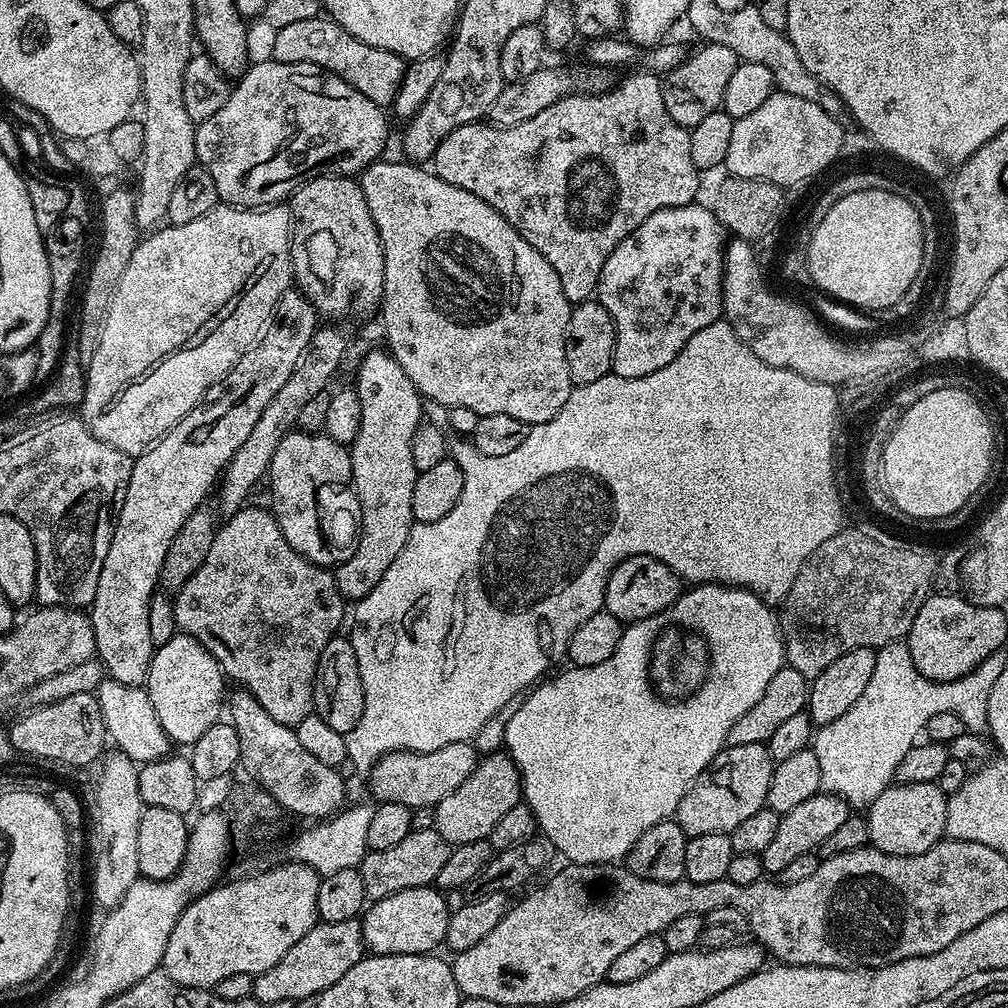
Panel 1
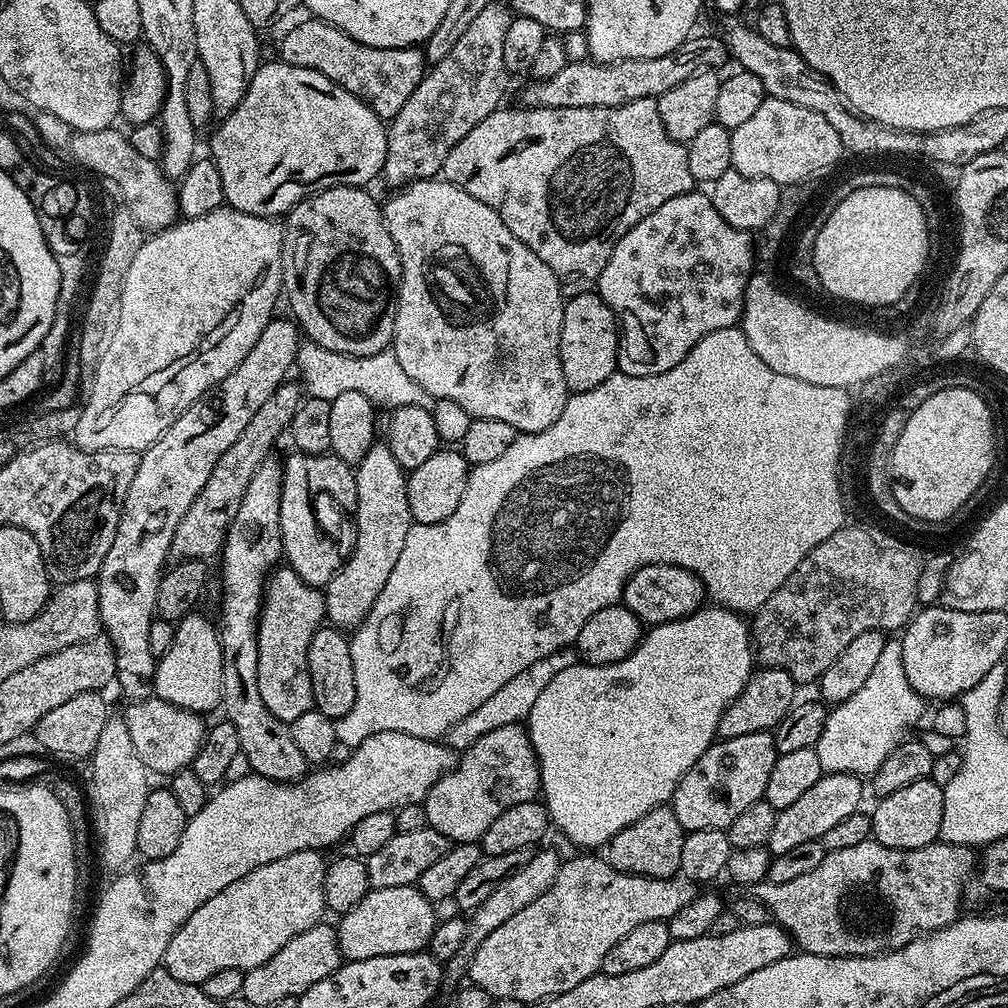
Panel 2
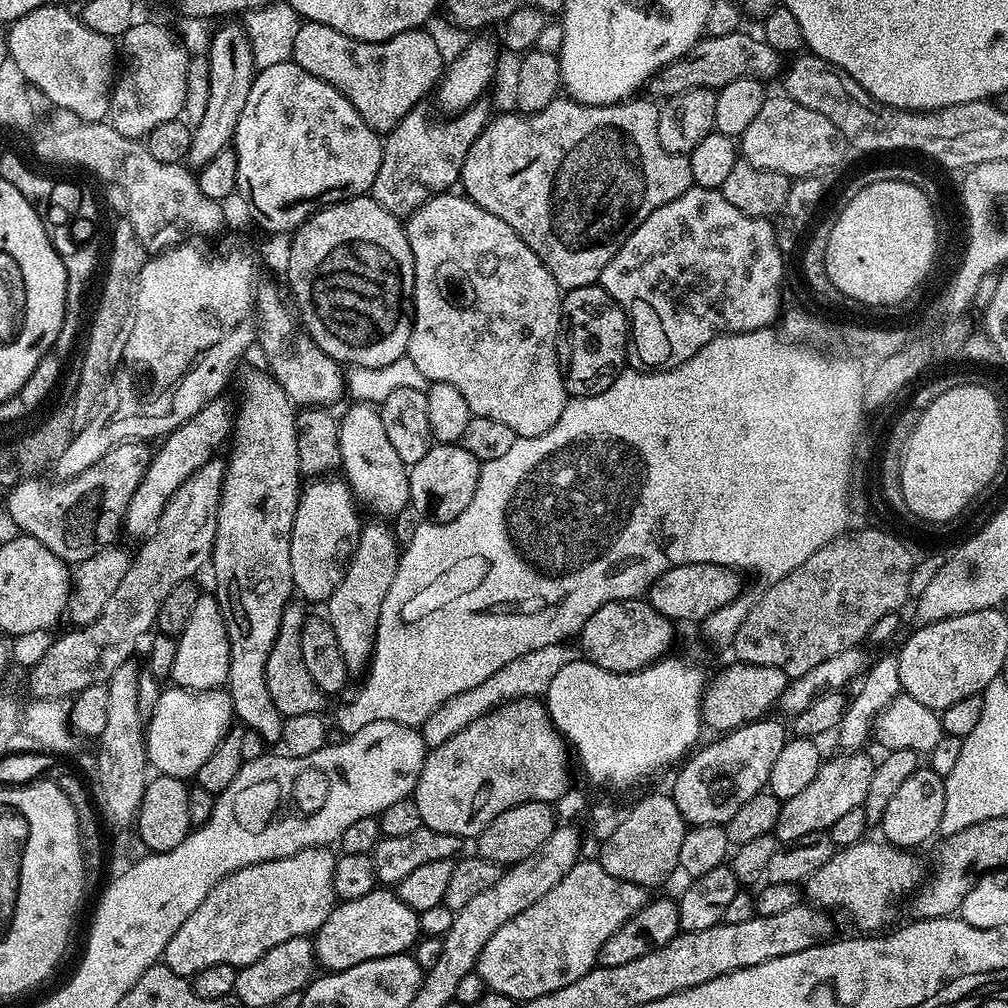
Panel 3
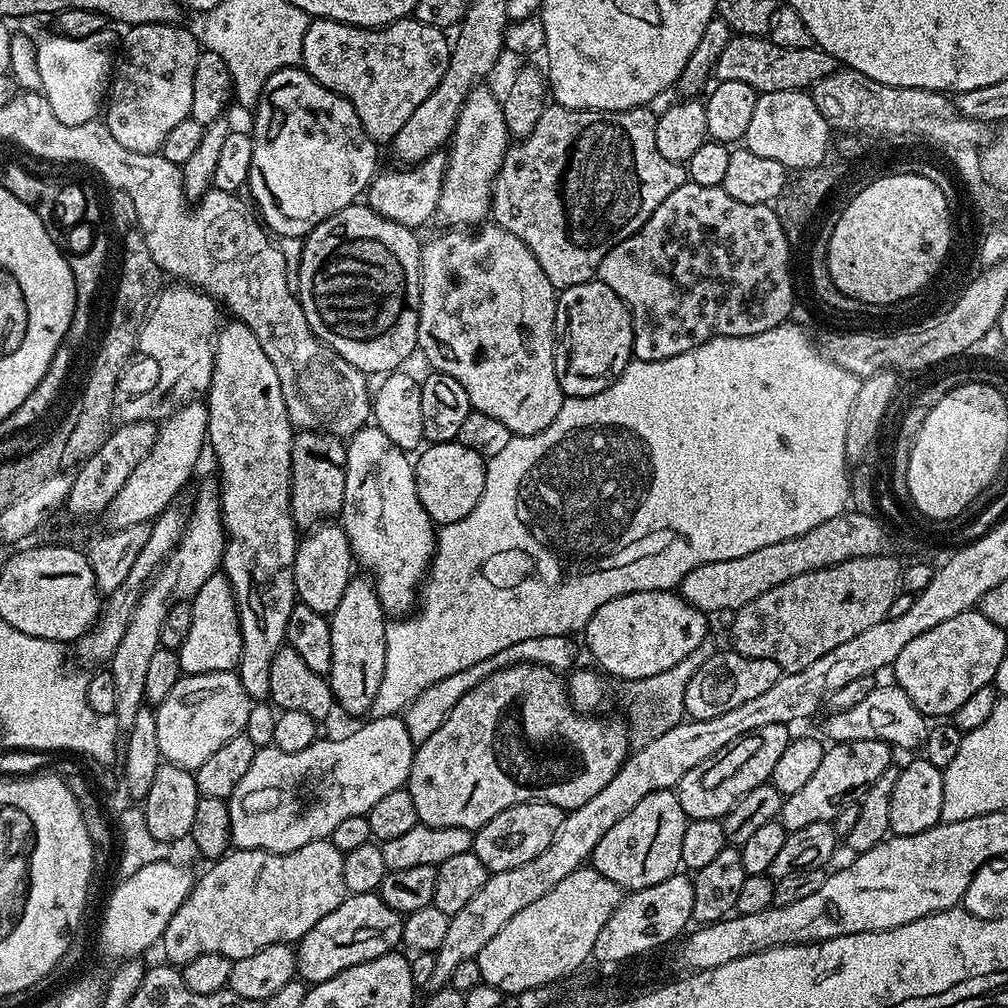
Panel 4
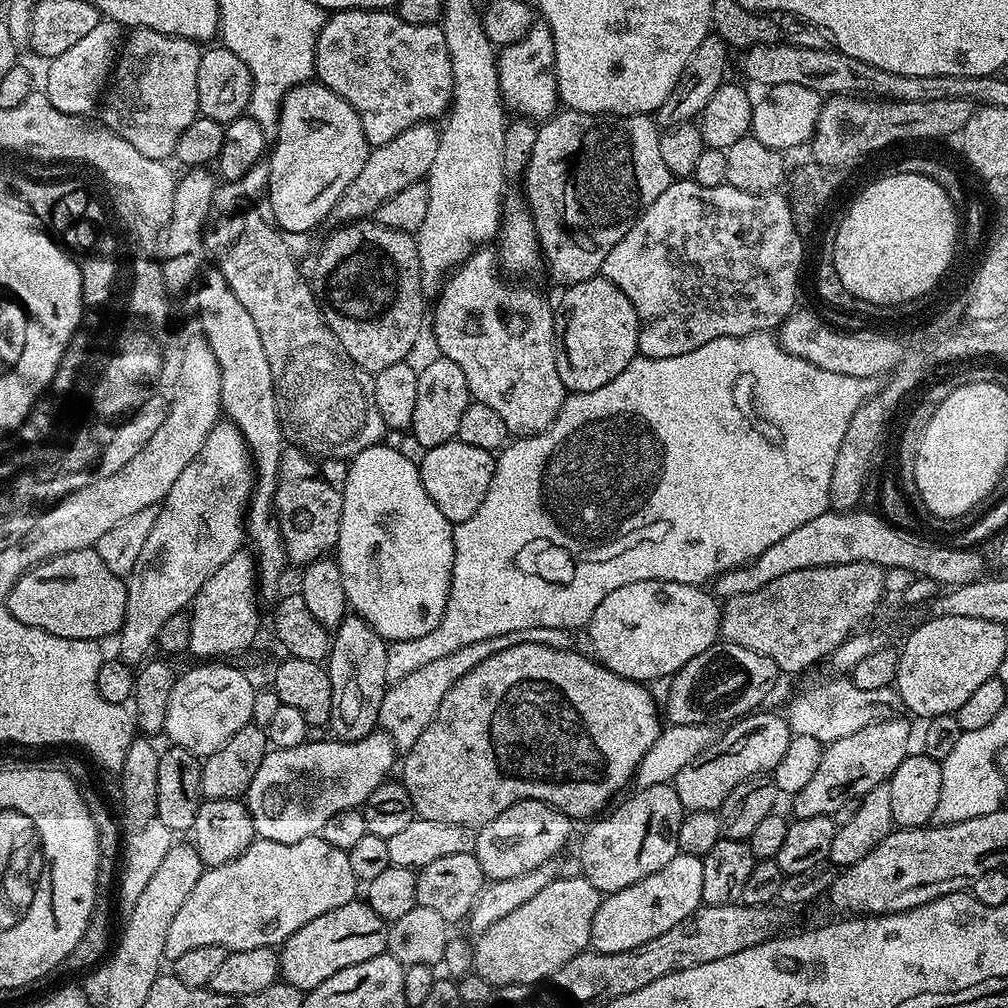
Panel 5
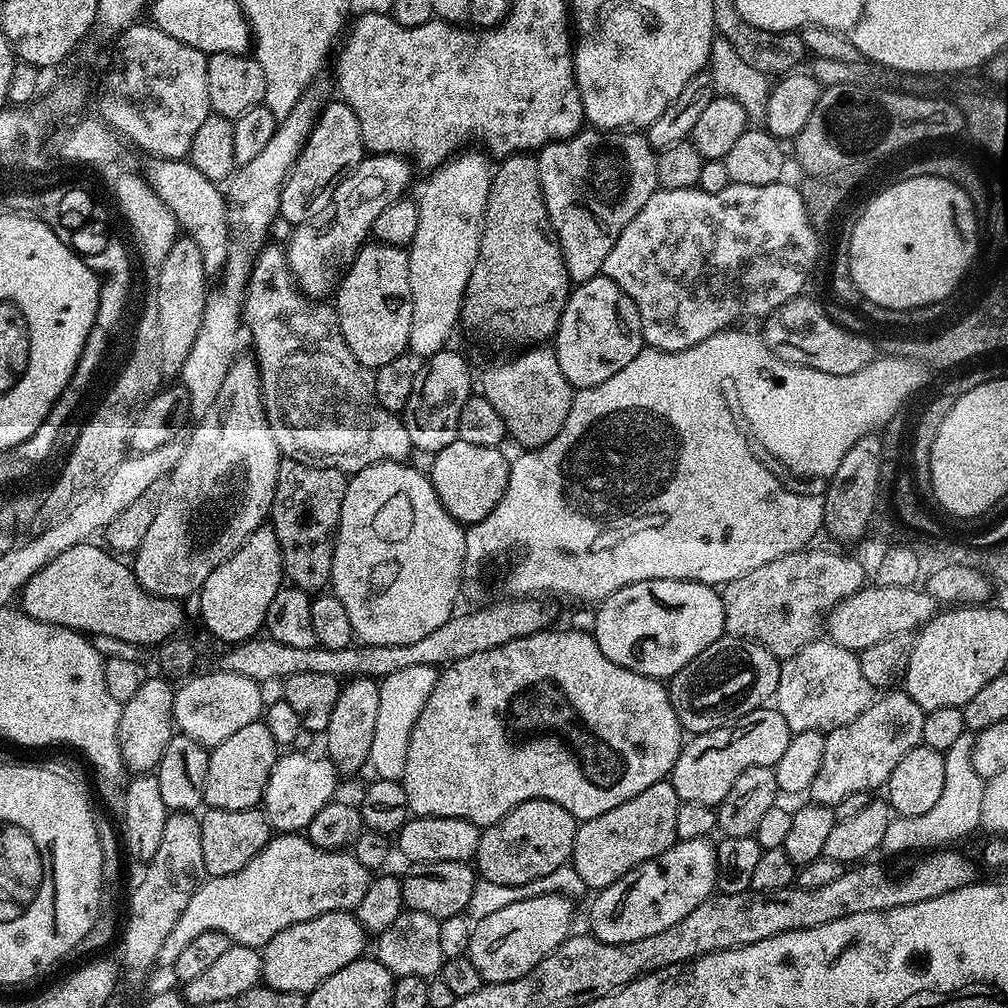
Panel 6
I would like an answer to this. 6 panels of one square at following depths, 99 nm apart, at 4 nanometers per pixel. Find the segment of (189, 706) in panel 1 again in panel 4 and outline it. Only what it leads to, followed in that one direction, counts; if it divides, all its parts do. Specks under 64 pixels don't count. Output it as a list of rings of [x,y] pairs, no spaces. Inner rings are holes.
[[[217,574],[202,582],[202,590],[191,601],[190,631],[186,642],[178,649],[181,673],[210,674],[211,672],[230,672],[240,667],[242,654],[242,630],[238,622],[236,599],[227,576]]]

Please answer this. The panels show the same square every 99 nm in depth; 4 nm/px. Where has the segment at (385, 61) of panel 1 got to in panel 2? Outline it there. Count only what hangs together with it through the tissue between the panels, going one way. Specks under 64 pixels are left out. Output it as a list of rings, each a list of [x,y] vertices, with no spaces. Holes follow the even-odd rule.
[[[315,18],[307,19],[301,24],[294,25],[281,38],[279,59],[285,64],[302,66],[310,70],[318,70],[318,74],[326,74],[326,78],[330,78],[338,86],[350,90],[350,94],[354,94],[362,102],[366,102],[366,106],[370,106],[370,110],[374,110],[374,114],[378,114],[381,120],[385,122],[395,120],[398,110],[402,110],[402,106],[406,106],[410,94],[414,94],[414,90],[418,90],[418,86],[422,82],[426,71],[423,51],[419,47],[379,48],[378,46],[366,46],[362,42],[350,38],[350,34],[338,30],[333,24],[327,24],[326,21]]]

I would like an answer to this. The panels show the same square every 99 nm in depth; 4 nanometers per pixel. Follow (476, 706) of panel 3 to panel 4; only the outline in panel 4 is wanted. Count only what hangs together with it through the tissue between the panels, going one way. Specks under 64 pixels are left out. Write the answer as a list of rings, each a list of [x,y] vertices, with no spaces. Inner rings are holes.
[[[546,635],[545,637],[528,638],[525,641],[516,642],[513,646],[508,646],[505,650],[498,651],[496,654],[491,655],[489,659],[475,663],[474,666],[467,667],[466,670],[458,671],[457,674],[444,678],[441,682],[435,683],[434,686],[428,687],[414,703],[405,709],[402,716],[413,743],[415,745],[421,744],[431,734],[434,734],[458,701],[473,689],[478,682],[484,680],[490,674],[496,673],[498,669],[508,668],[510,665],[520,663],[533,663],[546,665],[546,667],[559,672],[569,671],[574,666],[572,664],[578,656],[578,646],[574,641],[575,639],[572,636],[566,635]]]

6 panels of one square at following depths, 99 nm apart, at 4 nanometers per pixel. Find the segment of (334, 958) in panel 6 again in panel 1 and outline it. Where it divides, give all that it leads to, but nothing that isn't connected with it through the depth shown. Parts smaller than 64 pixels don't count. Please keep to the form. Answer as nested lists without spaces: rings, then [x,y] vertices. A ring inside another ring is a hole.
[[[429,886],[427,888],[411,888],[410,890],[398,890],[394,894],[390,894],[381,900],[373,900],[367,905],[366,911],[363,913],[360,920],[360,929],[364,935],[364,947],[369,953],[378,956],[393,956],[394,954],[418,954],[419,956],[426,956],[437,951],[436,947],[441,947],[446,938],[446,926],[448,925],[448,917],[450,913],[446,902],[444,901],[444,892],[437,890],[435,887]]]

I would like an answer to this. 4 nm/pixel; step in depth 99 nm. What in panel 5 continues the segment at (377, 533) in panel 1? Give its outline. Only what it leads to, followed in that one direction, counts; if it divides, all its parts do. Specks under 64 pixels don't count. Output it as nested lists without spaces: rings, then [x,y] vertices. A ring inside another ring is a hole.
[[[349,614],[335,628],[326,661],[332,691],[327,727],[332,728],[331,735],[335,739],[341,742],[364,740],[377,731],[384,692],[390,685],[386,674],[387,657],[388,644],[361,616]]]

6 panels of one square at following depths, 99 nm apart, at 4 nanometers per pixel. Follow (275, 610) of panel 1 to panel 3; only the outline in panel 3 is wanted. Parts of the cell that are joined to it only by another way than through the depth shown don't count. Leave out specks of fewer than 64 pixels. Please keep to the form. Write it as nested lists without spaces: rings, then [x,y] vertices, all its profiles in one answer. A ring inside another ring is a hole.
[[[290,602],[286,606],[278,638],[274,638],[270,658],[266,658],[266,687],[270,690],[270,698],[274,698],[274,706],[278,706],[281,716],[285,718],[294,714],[323,713],[326,703],[324,692],[318,690],[318,682],[310,678],[310,670],[306,670],[306,662],[302,658],[302,626],[306,611],[303,603],[296,603]]]

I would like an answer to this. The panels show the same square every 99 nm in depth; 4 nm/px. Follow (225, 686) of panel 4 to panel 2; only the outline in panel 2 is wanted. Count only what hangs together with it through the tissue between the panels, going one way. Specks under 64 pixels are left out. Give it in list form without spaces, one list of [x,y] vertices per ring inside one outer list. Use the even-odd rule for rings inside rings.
[[[159,698],[138,700],[127,705],[126,719],[130,730],[130,742],[138,750],[138,758],[147,766],[149,773],[161,772],[164,778],[191,765],[204,741],[205,717],[184,708],[174,706]]]

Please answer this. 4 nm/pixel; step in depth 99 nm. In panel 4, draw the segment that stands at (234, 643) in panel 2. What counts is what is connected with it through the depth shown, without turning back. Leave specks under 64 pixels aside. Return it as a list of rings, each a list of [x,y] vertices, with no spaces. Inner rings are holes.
[[[233,319],[219,329],[215,338],[216,353],[214,354],[214,366],[212,367],[212,384],[206,393],[208,405],[208,439],[210,452],[216,455],[216,464],[220,467],[218,475],[218,487],[220,490],[220,513],[224,519],[224,531],[226,539],[224,542],[224,562],[222,565],[223,575],[227,576],[230,586],[236,599],[236,610],[238,622],[242,630],[242,654],[240,655],[240,667],[238,675],[246,694],[253,702],[264,702],[270,694],[270,662],[274,662],[274,654],[285,647],[286,644],[286,622],[290,622],[290,610],[298,602],[296,598],[296,587],[294,586],[294,562],[296,561],[296,546],[298,543],[298,529],[292,520],[290,510],[290,482],[292,481],[292,438],[294,429],[290,418],[286,414],[286,398],[282,398],[282,382],[278,382],[278,373],[270,358],[266,358],[266,350],[262,350],[258,338],[254,338],[254,330],[243,324],[241,320]]]

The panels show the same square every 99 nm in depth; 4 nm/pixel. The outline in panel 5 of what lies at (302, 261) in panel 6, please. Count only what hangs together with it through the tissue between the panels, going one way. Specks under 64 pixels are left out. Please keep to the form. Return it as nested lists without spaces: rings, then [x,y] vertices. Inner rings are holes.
[[[421,122],[402,130],[398,138],[390,138],[390,142],[375,145],[369,151],[366,166],[362,166],[358,178],[354,178],[352,189],[338,198],[331,219],[336,222],[369,219],[378,210],[378,206],[386,202],[386,198],[394,198],[398,190],[406,190],[406,186],[421,183],[437,157],[440,131],[435,123]]]

